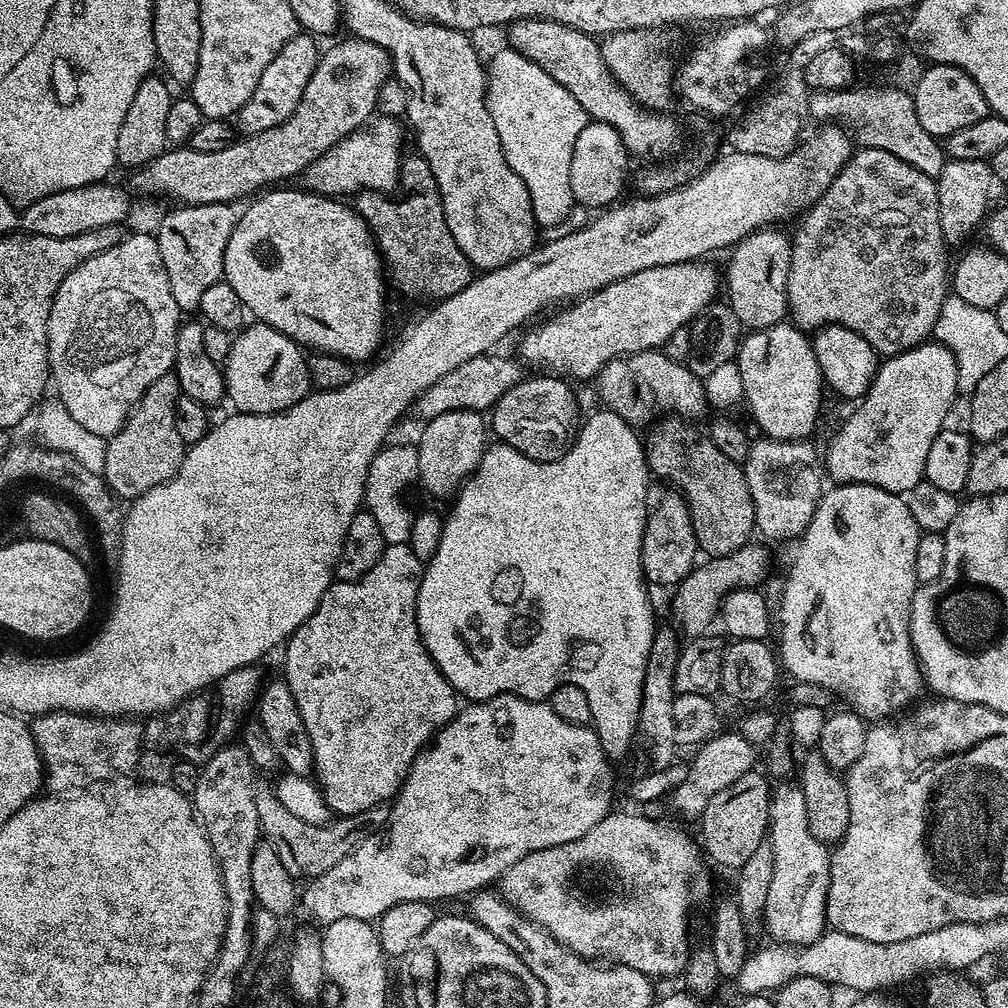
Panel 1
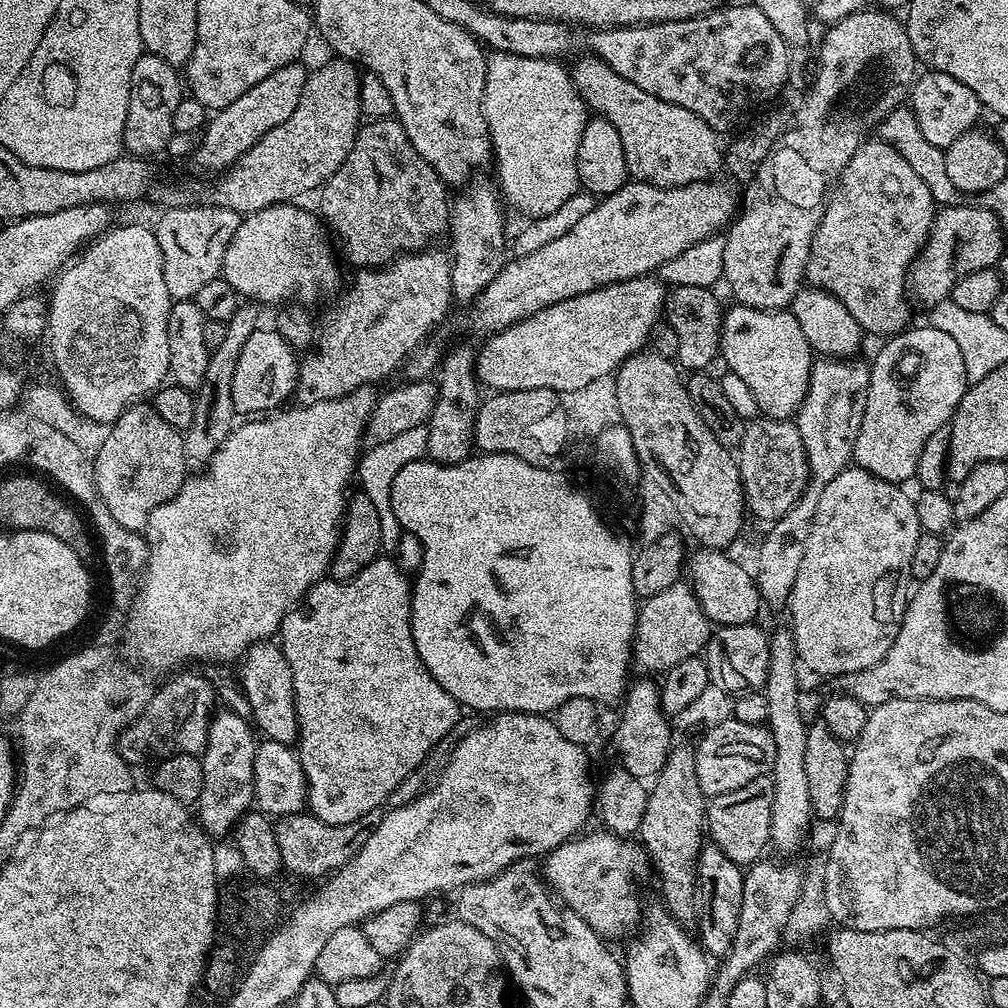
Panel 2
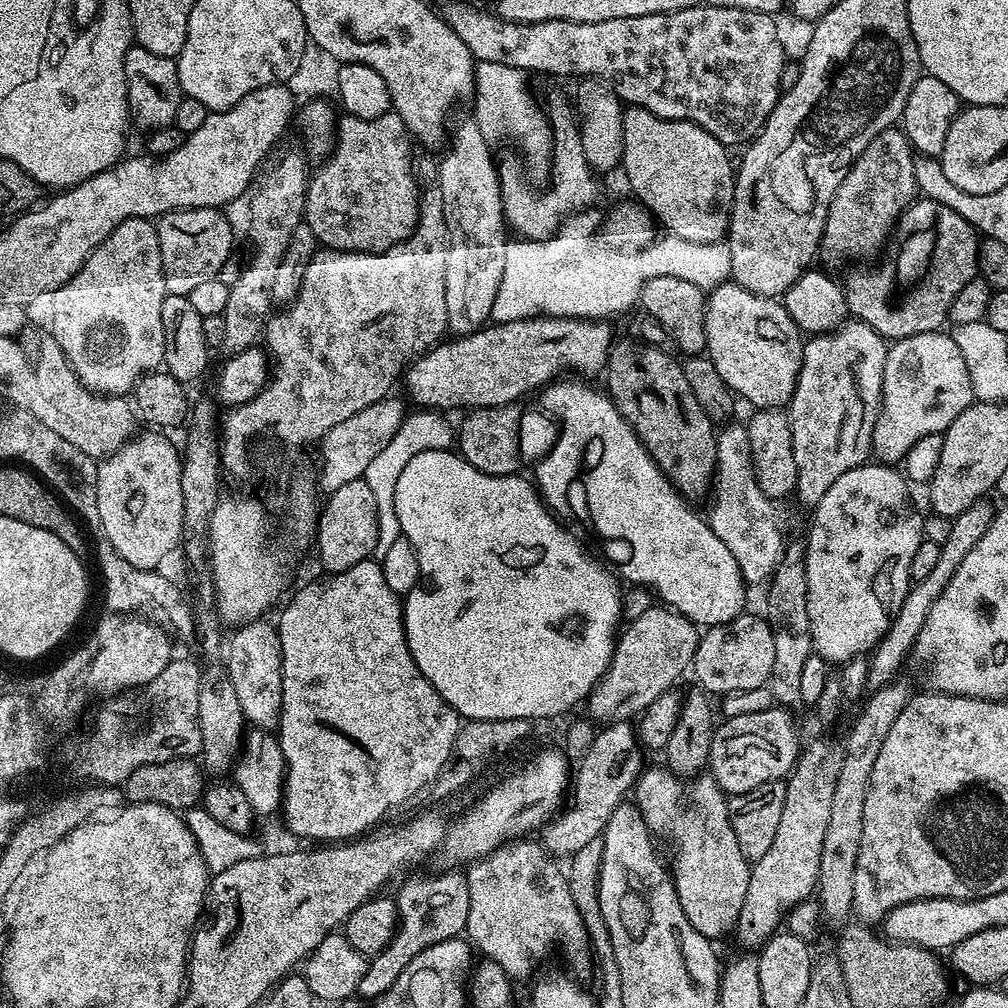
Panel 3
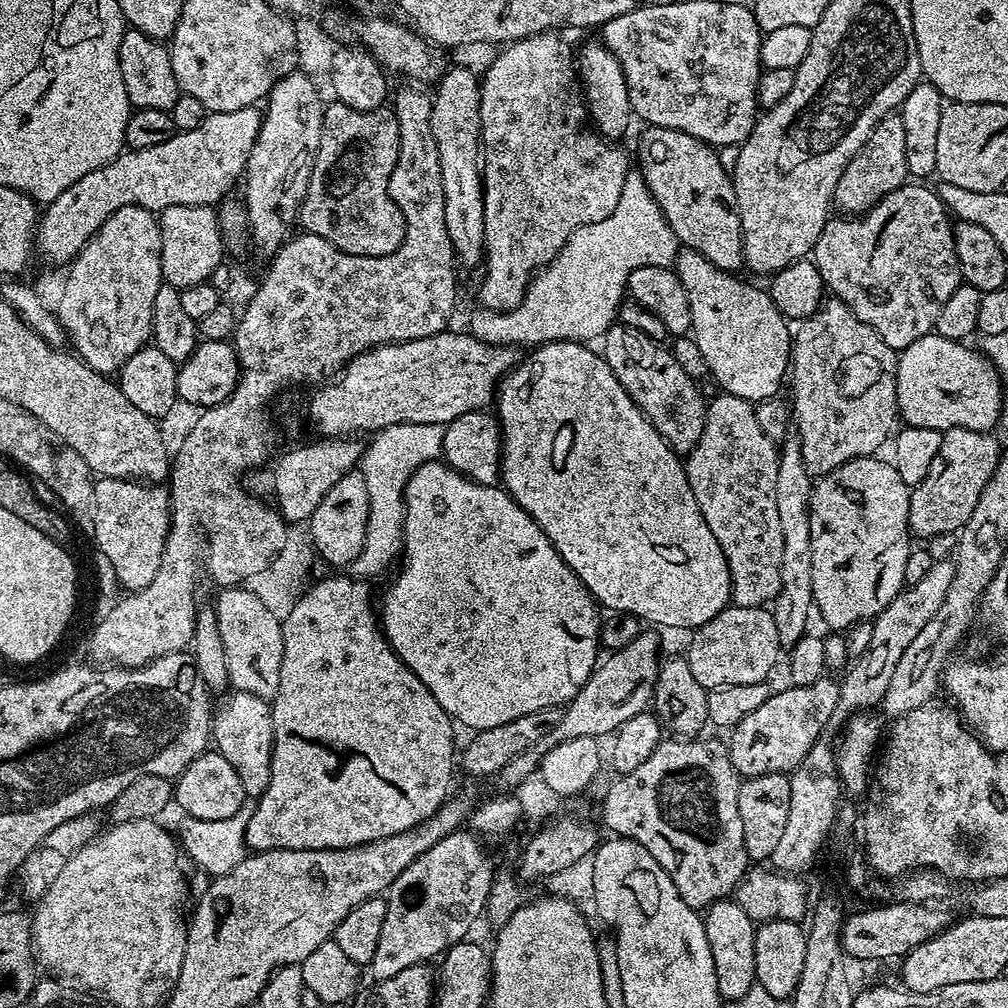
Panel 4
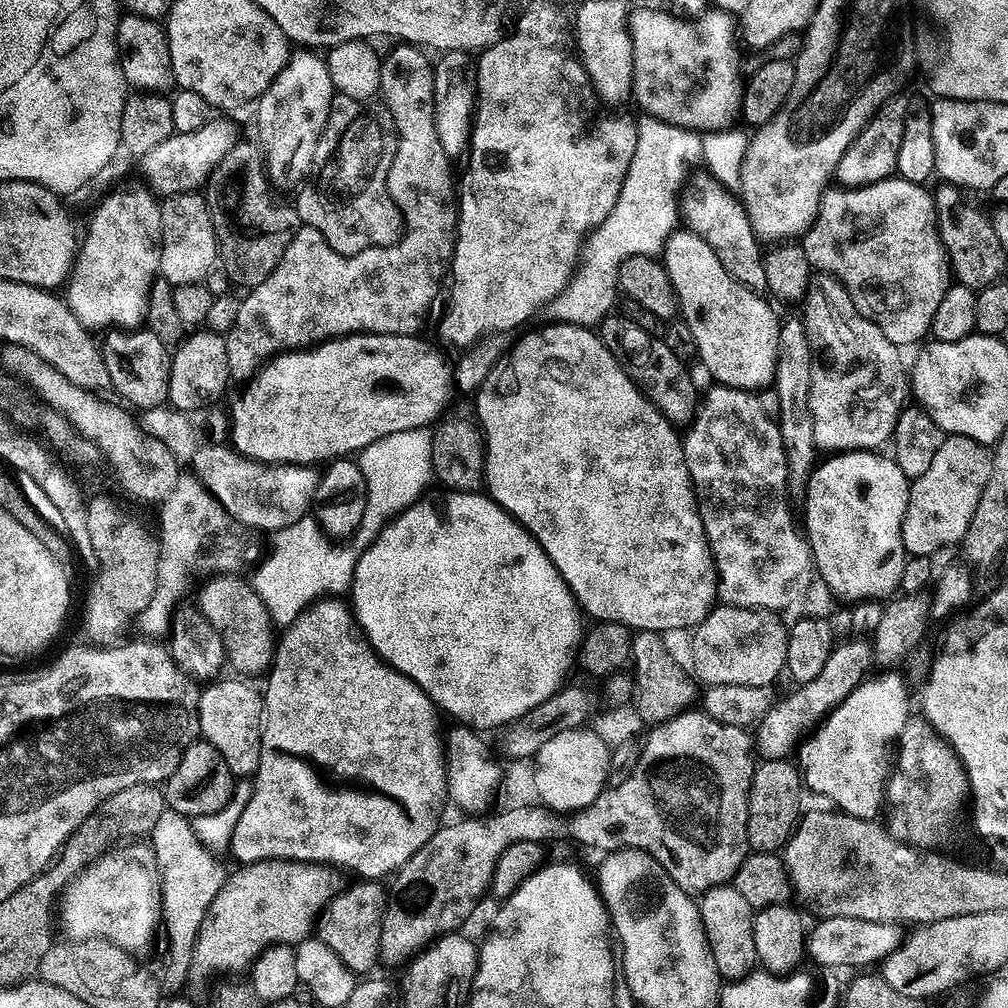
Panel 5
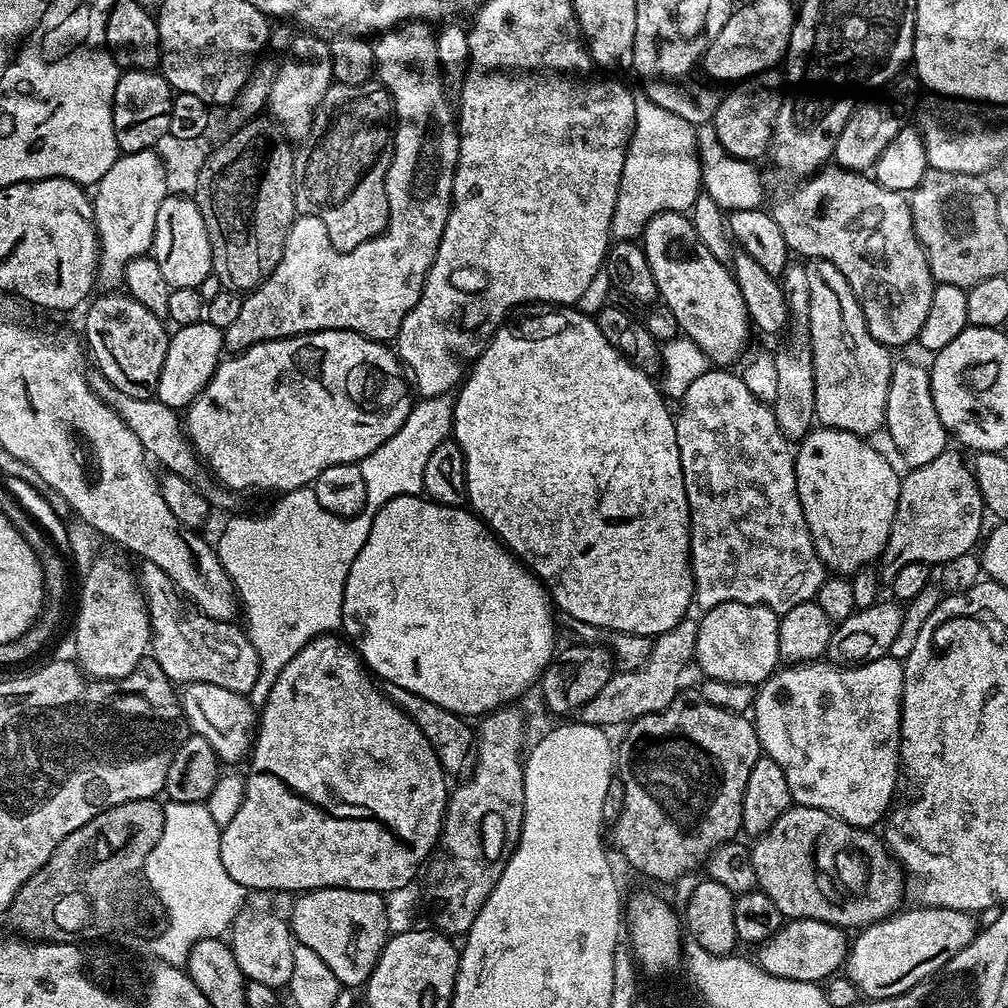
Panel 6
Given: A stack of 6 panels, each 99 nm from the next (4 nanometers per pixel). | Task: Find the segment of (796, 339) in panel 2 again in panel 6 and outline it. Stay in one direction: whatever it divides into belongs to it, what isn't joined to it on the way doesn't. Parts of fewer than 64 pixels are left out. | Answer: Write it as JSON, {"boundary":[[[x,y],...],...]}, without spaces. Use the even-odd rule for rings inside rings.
{"boundary":[[[678,211],[658,214],[643,230],[642,247],[646,254],[646,262],[650,262],[654,282],[660,291],[659,299],[670,310],[670,314],[678,318],[681,333],[687,339],[693,340],[708,355],[713,365],[732,366],[741,355],[740,360],[745,355],[744,347],[748,344],[748,332],[750,333],[746,302],[731,271],[714,258],[706,246],[699,241],[691,219],[685,213]]]}

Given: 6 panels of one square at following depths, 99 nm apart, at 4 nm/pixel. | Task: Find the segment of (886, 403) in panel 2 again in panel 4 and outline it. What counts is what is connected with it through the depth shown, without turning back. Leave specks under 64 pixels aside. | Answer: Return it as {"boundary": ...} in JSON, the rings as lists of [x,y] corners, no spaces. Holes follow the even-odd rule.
{"boundary":[[[929,334],[918,338],[910,346],[906,346],[899,353],[896,361],[896,406],[898,416],[901,421],[909,428],[933,428],[939,432],[945,433],[949,428],[968,428],[972,432],[986,432],[995,429],[1000,422],[1000,411],[1002,410],[1003,396],[1006,393],[1006,388],[1000,385],[1002,380],[1001,373],[998,371],[995,364],[988,359],[987,356],[975,347],[967,348],[967,343],[951,340],[950,338],[942,338],[935,334]]]}

